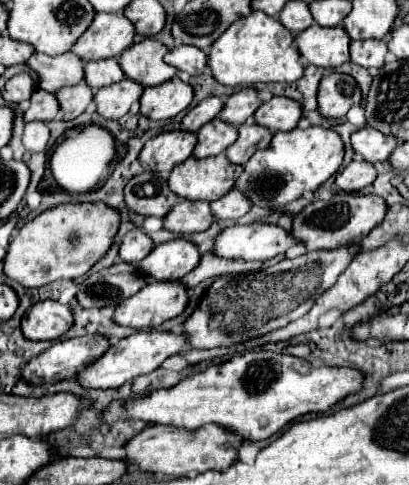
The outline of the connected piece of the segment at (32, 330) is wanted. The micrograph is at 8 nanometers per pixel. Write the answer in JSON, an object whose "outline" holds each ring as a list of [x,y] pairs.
{"outline":[[[48,299],[30,307],[20,321],[20,329],[30,341],[54,341],[72,327],[72,321],[74,317],[68,305]]]}

